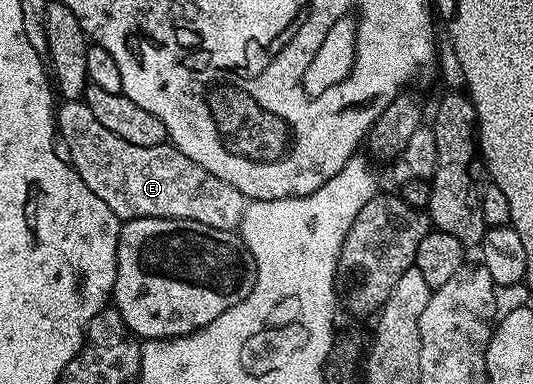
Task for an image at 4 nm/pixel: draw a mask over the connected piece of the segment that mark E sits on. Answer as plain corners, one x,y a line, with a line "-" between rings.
82,99
78,101
63,101
58,106
55,123
57,137
69,147
69,155
66,160
71,168
81,175
85,187
97,195
97,199
103,200
109,211
119,217
120,222
132,221
138,217
176,217
177,219
189,219
197,223
205,223
205,227
217,227
218,229
238,230
243,212
247,206
248,198
237,191
237,187
229,187
225,179
217,179
217,175
209,175
205,167
193,163
189,155
181,155
175,146
164,143
157,147
137,147
121,139
121,135
113,135
101,123
97,123
93,111

